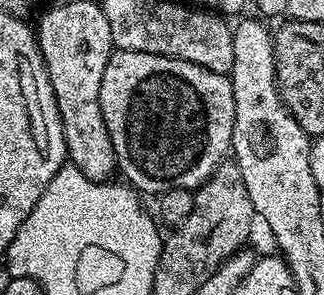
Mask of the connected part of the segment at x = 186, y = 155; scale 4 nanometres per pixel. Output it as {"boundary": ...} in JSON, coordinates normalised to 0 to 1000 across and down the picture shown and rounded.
{"boundary":[[[355,166],[333,200],[333,227],[321,227],[321,268],[309,268],[309,376],[321,376],[321,417],[333,417],[333,458],[346,458],[346,498],[358,512],[364,542],[361,583],[380,586],[386,610],[429,658],[475,654],[497,661],[531,637],[574,637],[608,644],[614,627],[648,610],[676,583],[682,553],[713,515],[716,417],[722,414],[722,325],[716,322],[716,281],[707,258],[667,241],[642,241],[605,214],[580,214],[556,200],[531,200],[506,186],[469,186],[444,173],[395,173],[392,166]]]}

